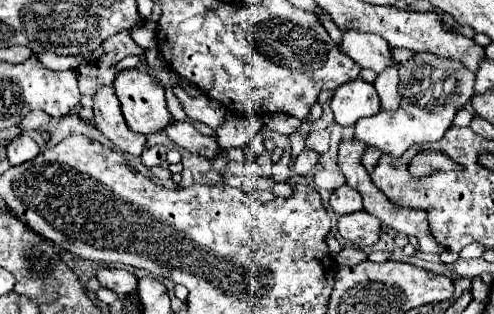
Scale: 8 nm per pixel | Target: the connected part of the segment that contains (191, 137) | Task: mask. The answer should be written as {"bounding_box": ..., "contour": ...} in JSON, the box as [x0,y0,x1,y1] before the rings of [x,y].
{"bounding_box":[163,122,217,158],"contour":[[[171,122],[169,126],[165,126],[163,134],[167,134],[177,146],[181,146],[193,154],[201,154],[205,158],[213,158],[217,154],[215,138],[203,136],[189,122]]]}

